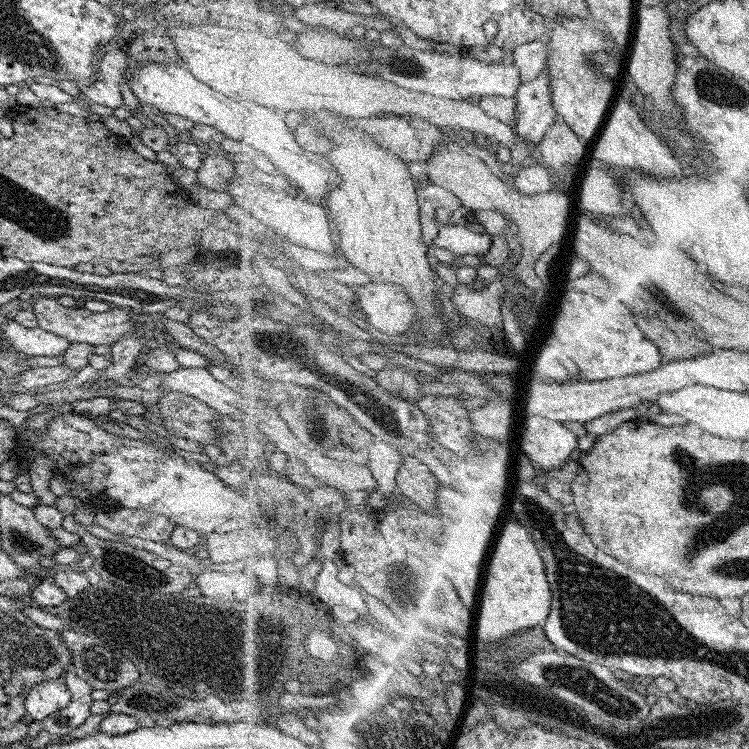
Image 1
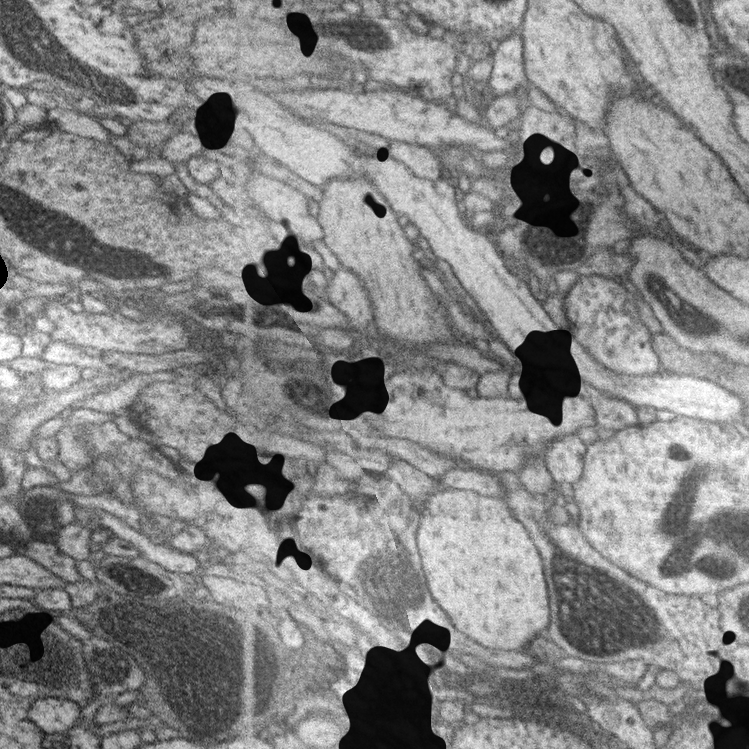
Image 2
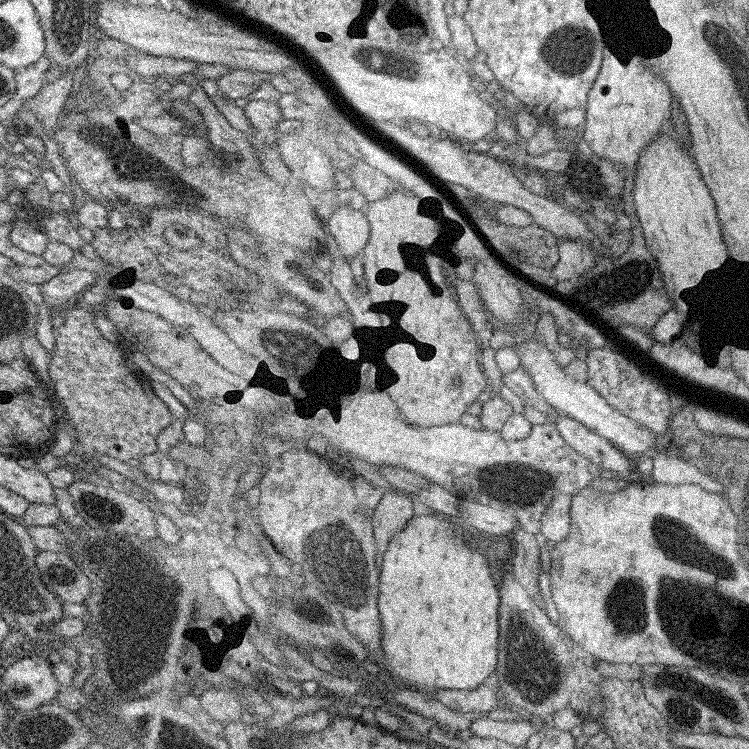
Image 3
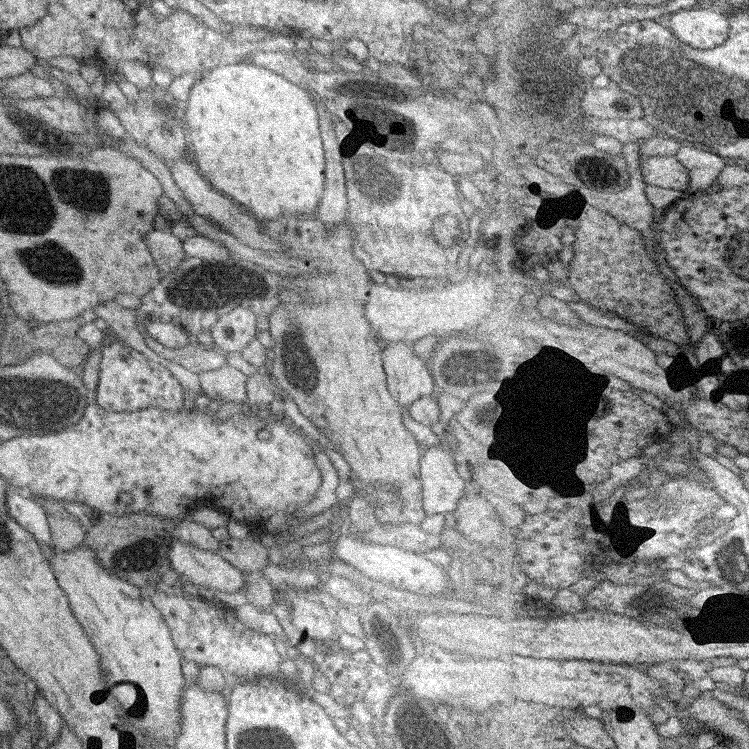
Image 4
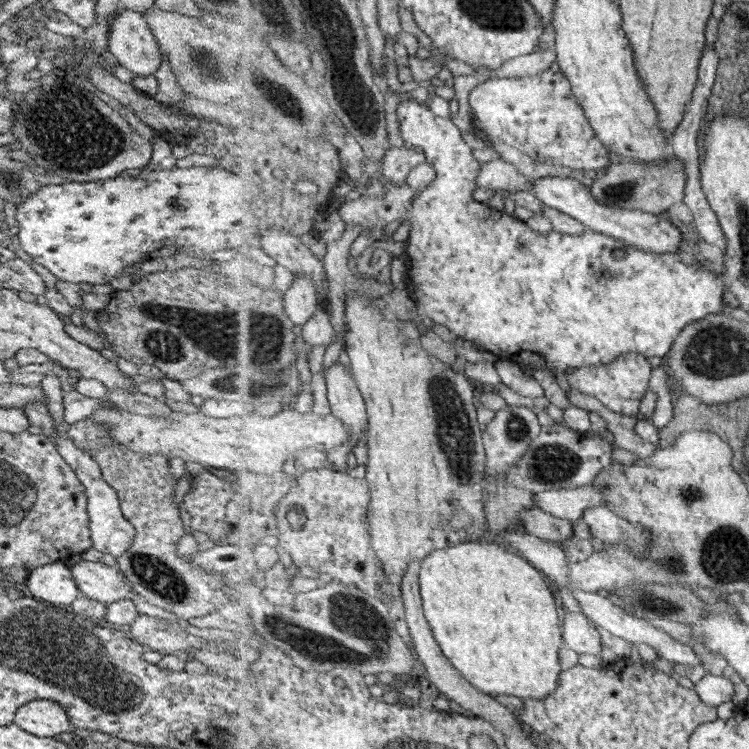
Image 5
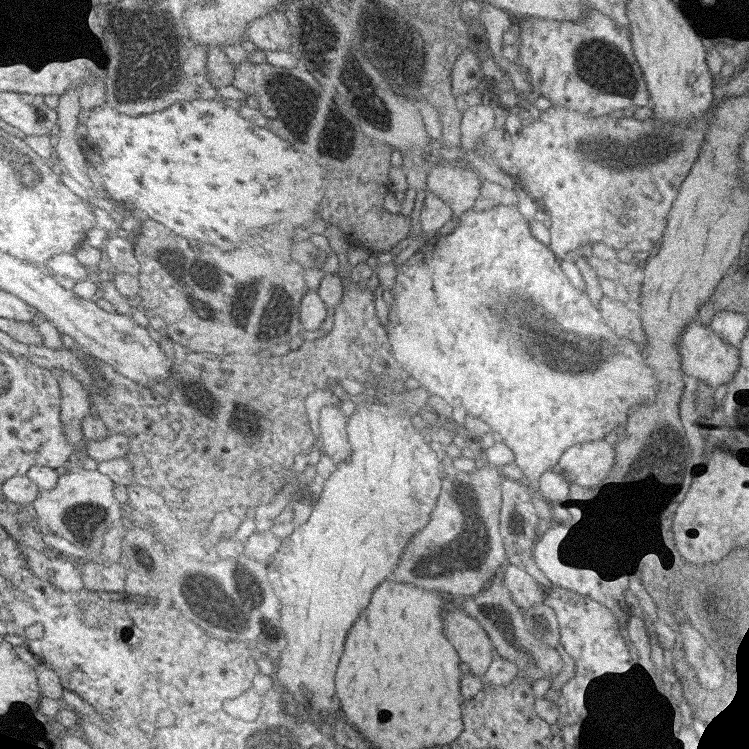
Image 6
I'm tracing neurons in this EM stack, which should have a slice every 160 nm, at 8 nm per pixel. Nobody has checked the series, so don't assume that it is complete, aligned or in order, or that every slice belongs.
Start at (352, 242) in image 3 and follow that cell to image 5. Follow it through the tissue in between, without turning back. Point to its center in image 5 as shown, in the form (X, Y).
(301, 300)

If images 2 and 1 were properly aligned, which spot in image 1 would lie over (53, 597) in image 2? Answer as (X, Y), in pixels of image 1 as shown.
(49, 592)

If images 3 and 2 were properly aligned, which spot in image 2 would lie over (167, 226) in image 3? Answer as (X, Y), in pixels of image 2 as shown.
(137, 305)

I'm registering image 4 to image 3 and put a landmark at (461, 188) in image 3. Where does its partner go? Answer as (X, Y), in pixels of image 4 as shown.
(328, 594)

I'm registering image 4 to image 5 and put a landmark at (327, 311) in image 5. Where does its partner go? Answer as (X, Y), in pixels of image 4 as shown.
(423, 438)

